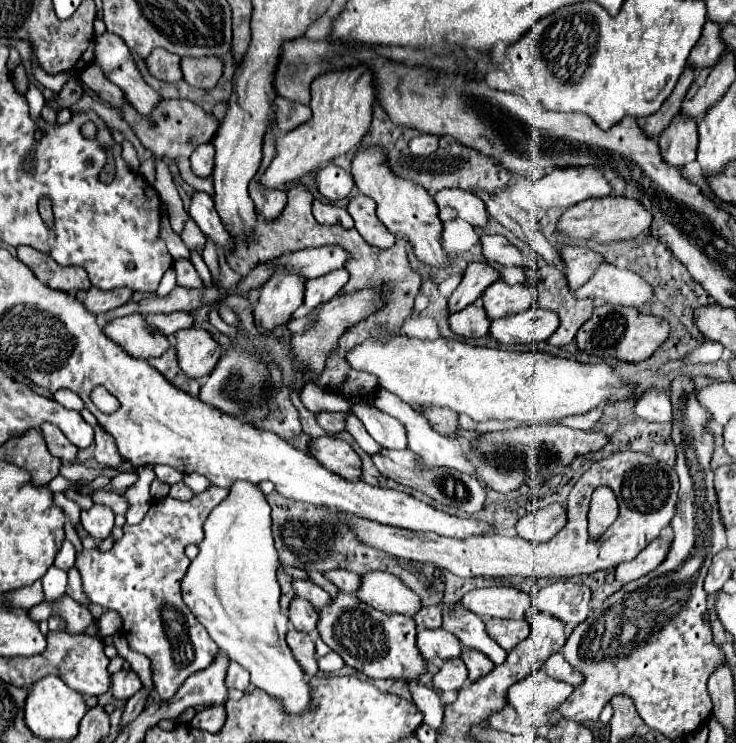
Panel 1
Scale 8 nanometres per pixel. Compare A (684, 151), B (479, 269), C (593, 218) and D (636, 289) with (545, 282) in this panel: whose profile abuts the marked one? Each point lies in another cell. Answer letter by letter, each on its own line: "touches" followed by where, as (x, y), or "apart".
A: apart
B: apart
C: apart
D: touches (582, 298)

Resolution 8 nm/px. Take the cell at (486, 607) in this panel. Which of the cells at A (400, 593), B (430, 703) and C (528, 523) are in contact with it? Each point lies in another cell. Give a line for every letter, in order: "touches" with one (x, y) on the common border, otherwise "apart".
A: apart
B: apart
C: apart

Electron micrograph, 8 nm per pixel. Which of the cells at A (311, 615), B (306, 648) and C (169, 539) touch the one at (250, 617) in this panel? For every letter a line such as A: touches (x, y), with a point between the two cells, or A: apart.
A: touches (288, 619)
B: touches (293, 655)
C: touches (193, 613)

